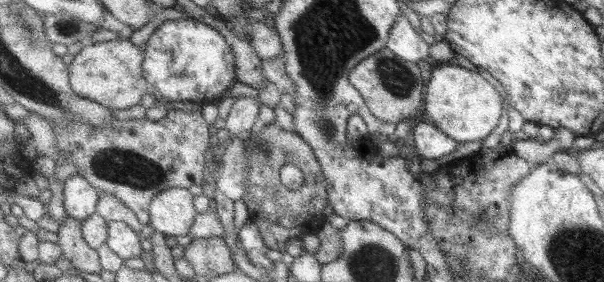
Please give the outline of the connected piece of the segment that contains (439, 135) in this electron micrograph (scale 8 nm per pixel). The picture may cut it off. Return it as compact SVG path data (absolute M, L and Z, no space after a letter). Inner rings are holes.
M418 120L413 124L410 138L415 153L424 159L438 159L442 155L448 155L458 145L457 141L444 135L437 127Z

